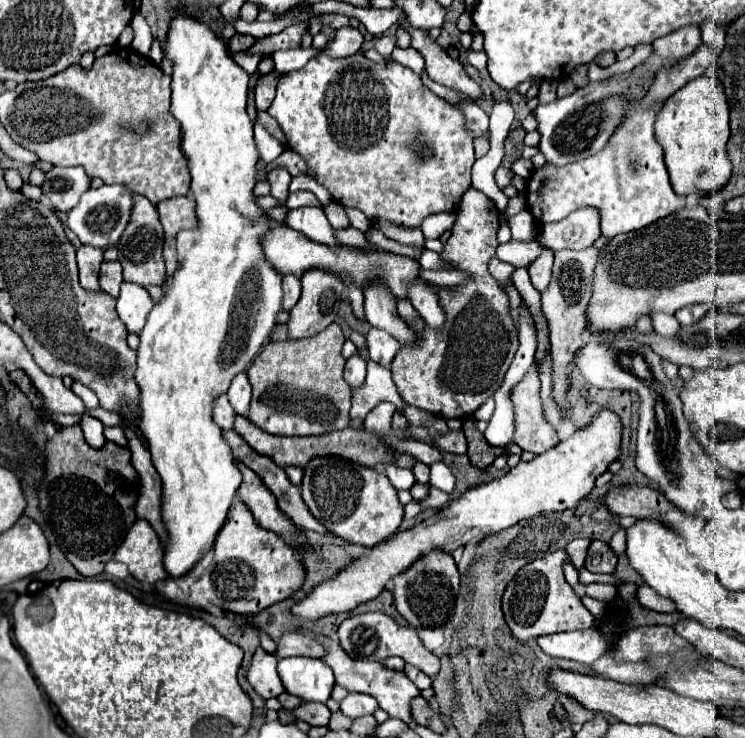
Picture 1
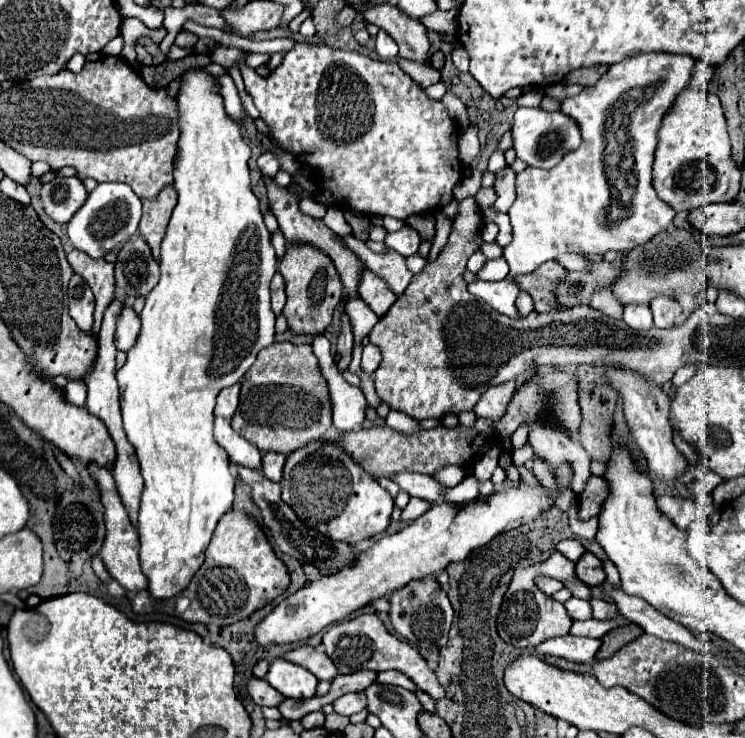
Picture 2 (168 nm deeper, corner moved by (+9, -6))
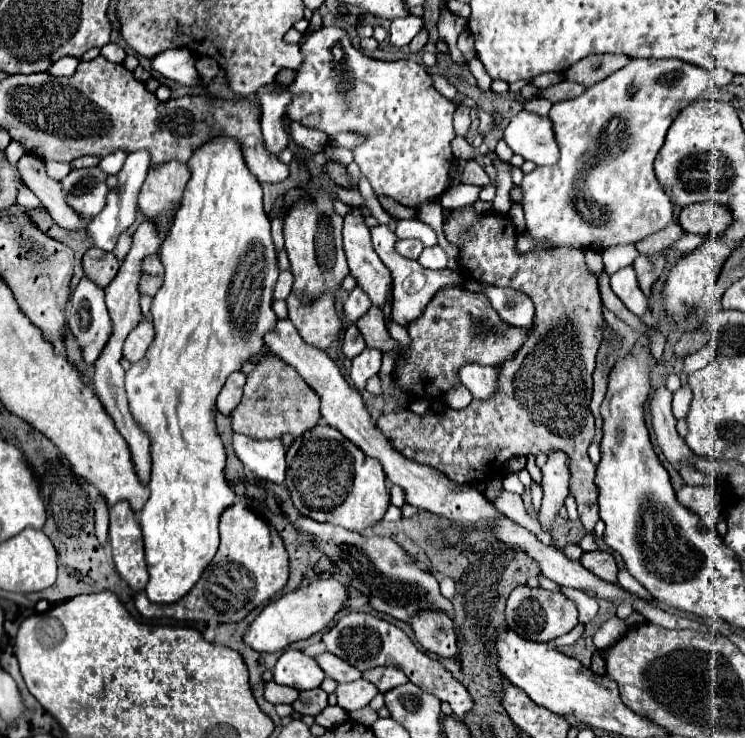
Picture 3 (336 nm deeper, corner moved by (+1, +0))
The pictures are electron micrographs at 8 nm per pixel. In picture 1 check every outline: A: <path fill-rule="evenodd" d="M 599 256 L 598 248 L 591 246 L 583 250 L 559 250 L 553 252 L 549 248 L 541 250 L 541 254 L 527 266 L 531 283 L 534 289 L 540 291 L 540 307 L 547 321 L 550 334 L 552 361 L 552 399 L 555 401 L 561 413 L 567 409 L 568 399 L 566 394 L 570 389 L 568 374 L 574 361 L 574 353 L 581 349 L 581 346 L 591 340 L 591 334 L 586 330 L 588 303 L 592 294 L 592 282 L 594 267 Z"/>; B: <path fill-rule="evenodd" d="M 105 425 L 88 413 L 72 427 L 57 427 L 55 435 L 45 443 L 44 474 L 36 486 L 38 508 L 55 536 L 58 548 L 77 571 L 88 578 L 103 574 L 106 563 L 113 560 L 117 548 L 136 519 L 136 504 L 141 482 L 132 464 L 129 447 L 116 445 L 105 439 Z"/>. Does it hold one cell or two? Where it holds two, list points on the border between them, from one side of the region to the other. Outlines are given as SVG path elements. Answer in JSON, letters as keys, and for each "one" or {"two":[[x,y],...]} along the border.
{"A":{"two":[[554,252],[548,285],[540,292]]},"B":{"two":[[78,423],[82,436],[92,446],[100,447],[107,441]]}}

